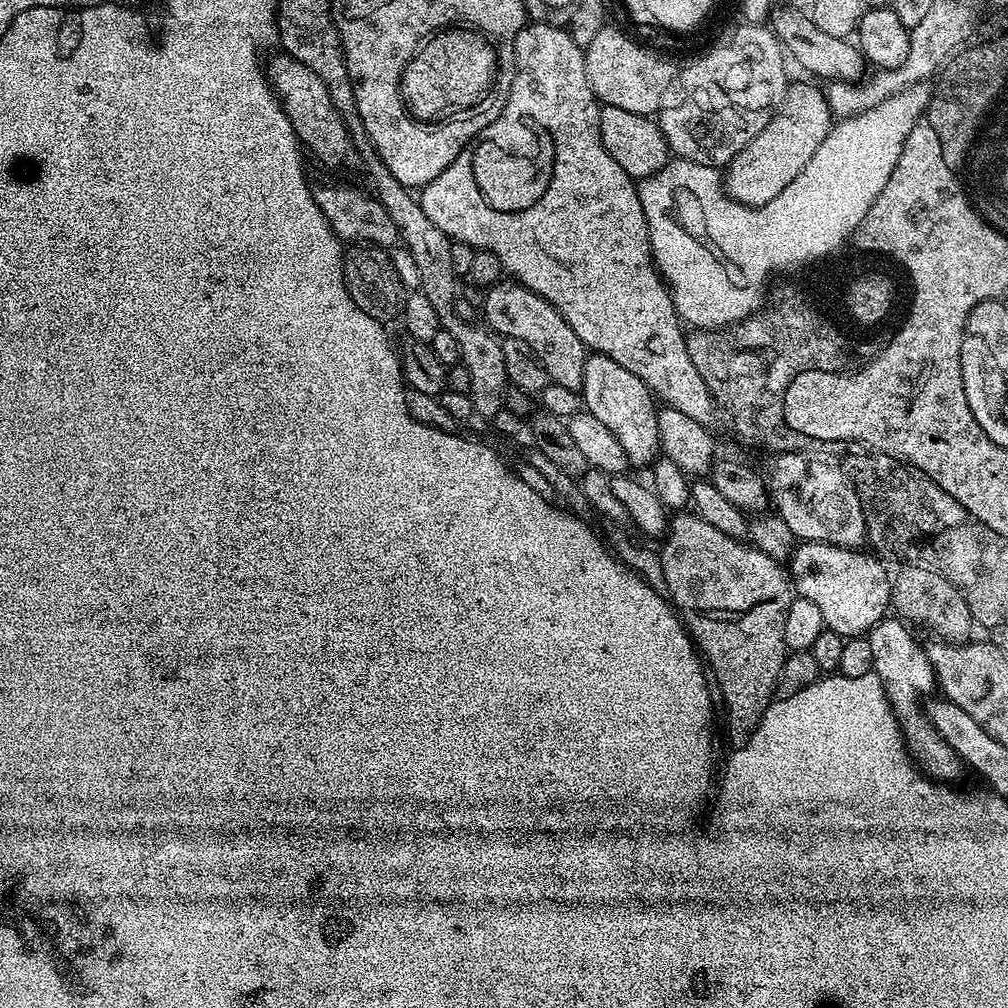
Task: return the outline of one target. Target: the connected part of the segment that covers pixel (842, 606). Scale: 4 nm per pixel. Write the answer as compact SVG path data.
M813 540L797 543L792 549L790 576L794 581L795 591L810 602L814 602L818 610L822 610L824 627L827 631L836 632L845 638L864 636L875 624L885 619L892 602L892 580L890 572L884 569L885 561L865 552L855 548L843 548L837 544L819 544Z

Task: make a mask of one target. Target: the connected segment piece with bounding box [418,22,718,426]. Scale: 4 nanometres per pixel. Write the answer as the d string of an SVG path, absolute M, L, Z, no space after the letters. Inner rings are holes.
M535 22L525 23L524 28L518 30L518 34L513 36L512 45L516 55L516 77L510 86L508 95L503 97L504 109L496 112L494 122L490 122L490 126L481 130L462 150L462 154L458 154L458 158L454 158L454 162L450 162L450 166L446 166L446 170L438 174L438 178L434 178L419 189L418 199L422 210L425 211L427 218L430 218L438 229L444 231L452 242L468 243L475 250L492 251L496 254L503 271L507 275L509 272L512 275L509 277L515 283L534 290L534 294L546 298L546 302L555 306L558 314L562 314L562 318L570 322L574 334L582 338L585 348L593 353L614 358L618 366L626 366L630 374L638 374L638 378L642 378L642 382L654 393L657 401L663 402L674 410L682 410L682 414L694 418L694 422L705 426L711 425L712 411L717 411L718 405L710 394L706 382L702 382L702 374L698 374L698 366L690 362L686 332L682 327L679 314L676 313L672 293L668 291L660 269L656 267L656 261L652 259L648 223L646 214L642 210L637 181L628 176L626 170L622 170L622 166L618 166L618 162L614 162L614 158L606 154L606 146L602 146L600 137L602 105L592 92L590 82L586 78L584 49L576 45L567 27Z

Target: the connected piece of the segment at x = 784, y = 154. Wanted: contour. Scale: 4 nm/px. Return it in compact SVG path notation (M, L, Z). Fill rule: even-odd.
M789 83L786 98L772 115L770 122L757 136L750 138L750 142L746 142L746 146L742 146L740 153L726 166L722 183L728 195L739 204L745 204L747 208L761 208L766 206L766 202L774 202L774 198L778 198L778 194L782 194L782 190L786 190L786 186L790 186L790 182L794 182L794 178L802 174L806 162L814 158L814 150L822 146L828 133L832 131L833 123L832 107L828 104L823 87L819 88L816 84Z

